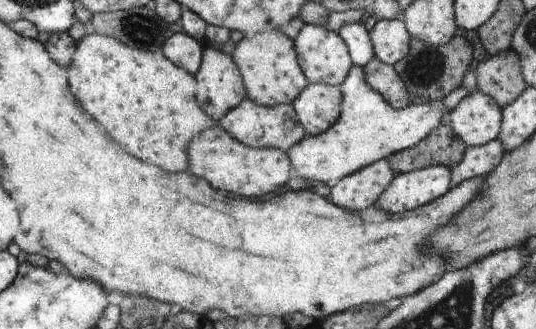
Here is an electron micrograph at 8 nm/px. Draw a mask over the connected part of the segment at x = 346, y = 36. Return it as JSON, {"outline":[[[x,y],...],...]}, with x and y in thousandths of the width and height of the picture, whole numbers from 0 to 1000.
{"outline":[[[679,64],[640,76],[631,100],[647,137],[659,198],[677,210],[700,173],[690,97],[681,88]]]}

